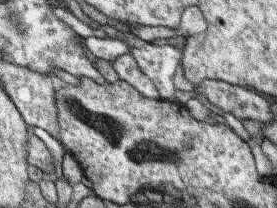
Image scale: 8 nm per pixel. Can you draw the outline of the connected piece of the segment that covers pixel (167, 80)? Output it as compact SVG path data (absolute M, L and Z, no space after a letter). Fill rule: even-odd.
M109 25L103 26L102 29L108 38L122 40L130 46L130 55L135 57L139 70L153 82L161 100L177 102L173 77L177 72L177 66L182 63L184 49L177 49L173 45L158 46L142 40L131 32L124 33Z

